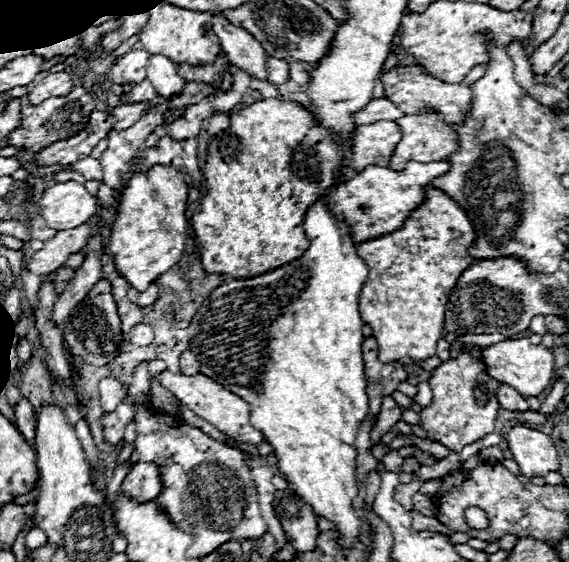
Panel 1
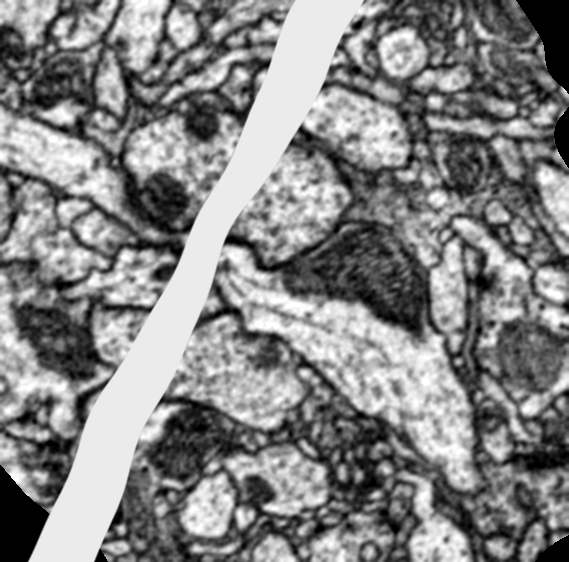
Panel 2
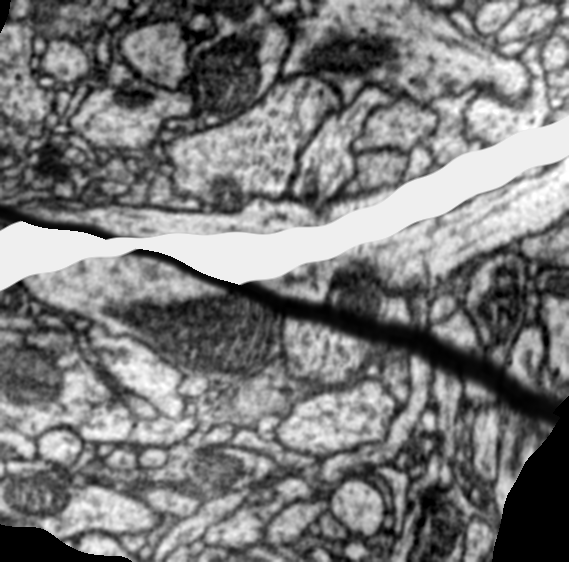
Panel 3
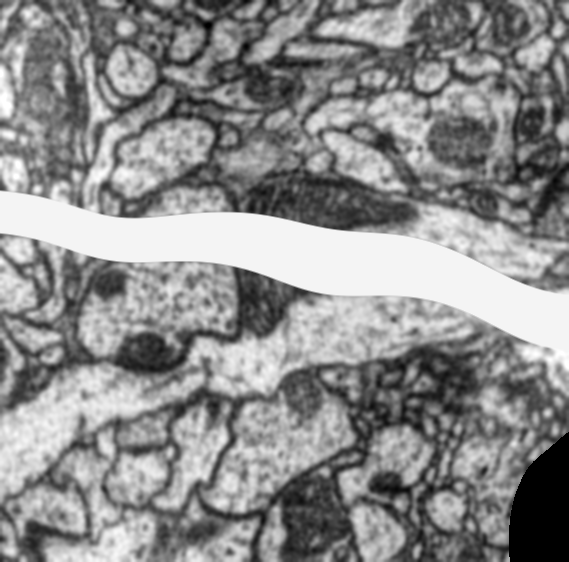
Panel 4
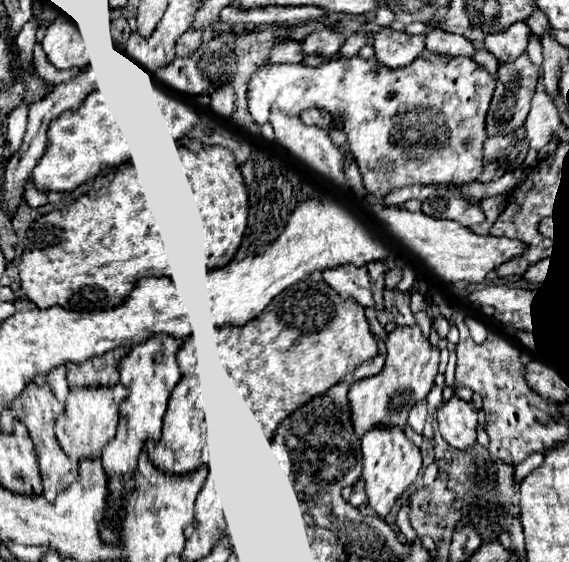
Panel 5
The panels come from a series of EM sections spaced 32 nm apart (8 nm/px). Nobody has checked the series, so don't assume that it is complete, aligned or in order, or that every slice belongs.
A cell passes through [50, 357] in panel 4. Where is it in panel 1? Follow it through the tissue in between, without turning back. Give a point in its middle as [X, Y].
[278, 71]

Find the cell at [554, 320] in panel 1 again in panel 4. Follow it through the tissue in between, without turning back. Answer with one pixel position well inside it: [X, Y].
[351, 561]

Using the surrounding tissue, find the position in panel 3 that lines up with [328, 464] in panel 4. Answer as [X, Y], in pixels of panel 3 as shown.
[205, 123]

